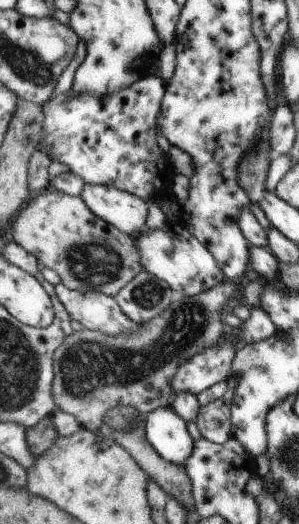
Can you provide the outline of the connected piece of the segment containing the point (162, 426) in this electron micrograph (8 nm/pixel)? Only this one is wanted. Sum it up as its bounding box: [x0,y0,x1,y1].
[145,406,193,467]

